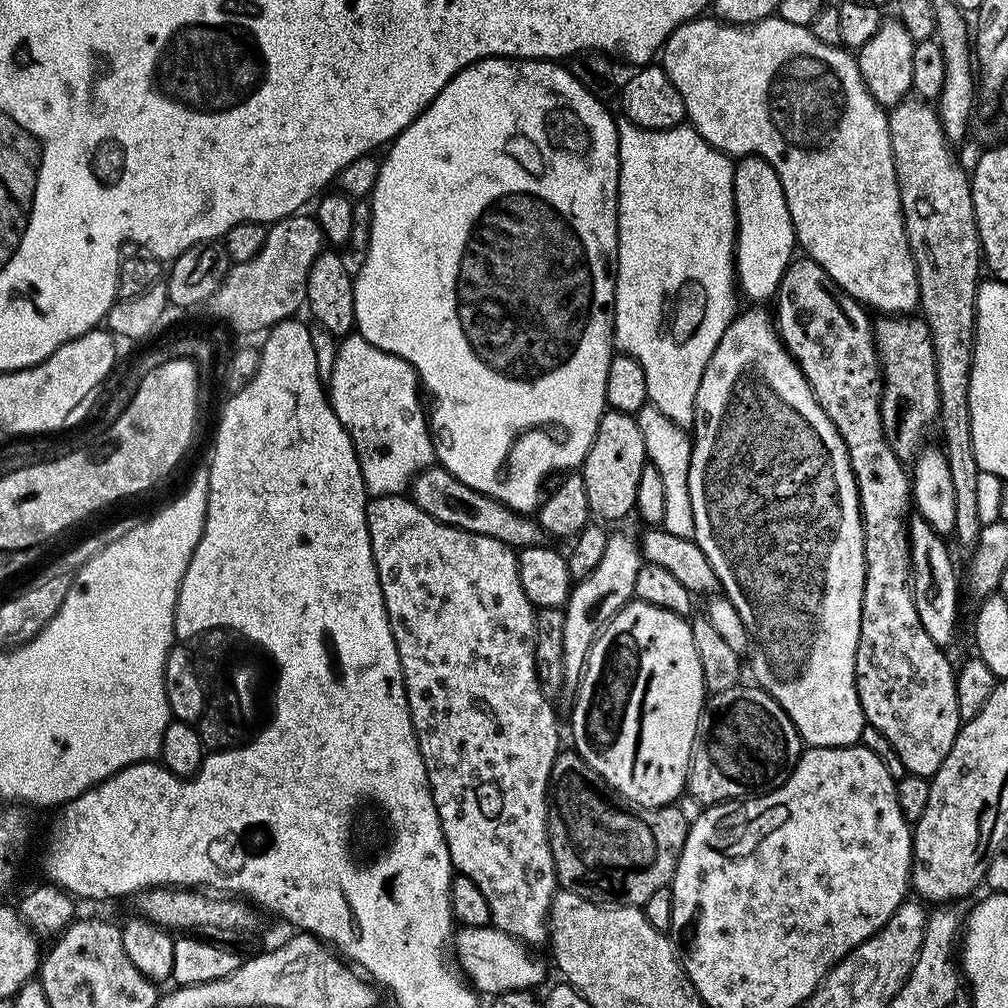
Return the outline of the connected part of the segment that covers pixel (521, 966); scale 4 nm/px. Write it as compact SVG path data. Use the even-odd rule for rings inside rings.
M495 926L486 928L461 927L454 936L454 956L458 961L459 971L466 977L469 985L480 994L483 992L495 994L506 990L522 990L523 988L535 989L536 984L542 983L544 980L544 964L540 960L535 960L528 952L531 951L519 940L515 940L510 934L499 932Z

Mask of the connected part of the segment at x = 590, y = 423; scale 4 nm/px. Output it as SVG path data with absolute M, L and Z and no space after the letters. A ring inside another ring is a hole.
M491 56L491 57L490 57L490 59L488 59L488 60L479 60L479 62L478 62L478 63L477 63L477 64L471 64L471 65L470 65L470 67L469 67L469 68L464 68L464 69L463 69L463 70L462 70L462 71L461 71L461 72L459 72L459 73L458 73L458 75L456 75L456 76L455 76L455 77L454 77L454 78L453 78L453 80L452 80L452 81L451 81L451 82L450 82L450 83L448 83L448 84L447 84L447 85L446 85L446 87L444 87L444 88L443 88L443 89L442 89L442 91L440 91L440 92L439 92L439 94L437 94L437 95L436 95L436 97L435 97L435 98L434 98L434 102L433 102L433 103L432 103L432 104L431 104L431 106L429 106L429 107L428 107L428 108L427 108L427 109L426 109L426 111L425 111L425 112L424 112L424 113L423 113L423 114L422 114L422 115L420 115L420 116L419 116L419 117L418 117L418 118L417 118L417 119L416 119L416 121L415 121L415 122L414 122L414 123L412 123L412 125L411 125L411 126L409 126L409 127L408 127L408 128L407 128L407 129L406 129L406 130L405 130L405 131L404 131L404 132L402 132L402 133L400 133L400 135L399 135L399 136L397 136L397 137L396 137L396 139L395 139L395 140L393 140L393 141L391 141L391 144L390 144L390 147L389 147L389 148L388 148L388 149L387 149L387 151L385 151L385 152L384 152L384 153L383 153L383 155L384 155L384 154L385 154L385 156L382 156L382 159L381 159L381 160L380 160L380 173L379 173L379 174L378 174L378 182L377 182L377 183L376 183L376 185L375 185L375 186L374 186L374 190L373 190L373 191L372 191L372 195L371 195L371 197L370 197L370 203L371 203L371 205L372 205L372 233L371 233L371 234L370 234L370 238L369 238L369 239L368 239L368 251L367 251L367 252L365 252L365 253L363 253L363 256L362 256L362 260L364 260L364 265L362 265L362 266L361 266L361 268L360 268L360 273L359 273L359 272L358 272L358 271L357 271L357 272L356 272L356 273L355 273L355 276L354 276L354 314L355 314L355 315L356 315L356 327L355 327L355 331L356 331L356 332L357 332L357 333L359 333L359 335L361 335L361 336L364 336L364 337L365 337L365 338L366 338L366 339L368 339L368 340L369 340L369 342L371 342L371 344L373 344L373 346L374 346L374 347L376 347L376 348L381 348L381 349L382 349L382 350L386 350L386 351L387 351L387 352L389 352L389 353L390 353L390 354L394 354L394 355L395 355L395 356L397 356L397 357L398 357L398 358L402 358L402 359L403 359L403 360L405 360L405 362L407 362L407 364L408 364L408 365L409 365L409 366L411 366L411 368L412 368L412 369L414 369L414 371L415 371L415 372L416 372L416 374L417 374L417 377L418 377L418 379L419 379L419 381L420 381L420 383L421 383L421 385L422 385L422 388L423 388L423 391L424 391L424 392L425 392L425 393L427 393L427 395L428 395L428 392L429 392L429 394L430 394L430 395L432 395L432 408L431 408L431 404L430 404L430 431L431 431L431 433L432 433L432 451L433 451L433 453L434 453L434 456L435 456L435 459L436 459L436 460L437 460L437 461L438 461L438 464L439 464L439 467L441 467L441 468L445 468L445 469L446 469L446 471L447 471L447 472L449 472L449 473L450 473L450 474L454 474L454 478L458 478L458 482L466 482L466 486L470 486L470 487L471 487L471 488L473 488L473 489L474 489L474 490L478 490L478 491L479 491L479 492L481 492L481 493L482 493L482 494L486 494L486 495L487 495L487 496L492 496L492 497L494 497L494 499L496 499L496 501L498 501L498 503L499 503L499 504L505 504L505 505L506 505L506 507L508 507L508 508L510 508L510 509L512 509L512 511L514 511L514 512L519 512L519 513L521 513L521 514L532 514L532 513L535 513L535 512L536 512L536 511L537 511L537 509L539 509L539 507L540 507L540 505L541 505L541 503L542 503L542 495L541 495L541 496L540 496L540 487L542 487L542 486L543 486L543 484L544 484L544 479L546 479L546 478L547 478L547 476L552 476L552 475L554 475L554 474L555 474L555 472L560 472L560 471L562 471L562 470L563 470L563 468L576 468L576 469L579 469L579 468L580 468L580 467L581 467L581 465L583 465L583 463L584 463L584 459L585 459L585 458L586 458L586 454L587 454L587 453L588 453L588 451L589 451L589 450L590 450L590 446L591 446L591 445L592 445L592 443L593 443L593 442L594 442L594 434L595 434L595 433L596 433L596 431L597 431L597 430L598 430L598 426L599 426L599 425L600 425L600 420L601 420L601 419L602 419L602 417L604 417L604 413L605 413L605 411L606 411L606 405L605 405L605 403L604 403L604 399L605 399L605 398L606 398L606 370L610 370L610 362L611 362L611 361L612 361L612 358L613 358L613 355L614 355L614 316L613 316L613 313L612 313L612 312L611 312L611 311L610 311L610 309L611 309L611 308L612 308L612 307L613 307L613 305L615 305L615 302L616 302L616 277L615 277L615 275L614 275L614 261L615 261L615 258L616 258L616 251L617 251L617 250L618 250L618 234L619 234L619 233L620 233L620 227L619 227L619 226L618 226L618 218L617 218L617 217L616 217L616 199L617 199L617 198L618 198L618 182L619 182L619 181L620 181L620 155L619 155L619 154L618 154L618 130L617 130L617 129L616 129L616 122L617 122L617 117L616 117L616 116L615 116L615 115L613 115L613 116L611 116L611 114L610 114L610 113L608 113L608 112L607 112L607 110L606 110L606 109L604 109L604 107L606 107L606 104L605 104L605 101L602 101L602 100L600 100L600 99L599 99L599 98L598 98L598 97L596 97L596 96L595 96L595 95L594 95L594 94L590 94L590 90L586 90L586 86L582 86L582 82L578 82L578 78L574 78L574 74L573 74L573 73L572 73L572 72L569 72L569 71L568 71L568 69L567 69L567 67L565 67L565 65L564 65L564 64L563 64L563 63L560 63L560 62L553 62L553 61L551 61L551 60L513 60L513 59L511 59L511 58L509 58L509 57L507 57L507 56Z

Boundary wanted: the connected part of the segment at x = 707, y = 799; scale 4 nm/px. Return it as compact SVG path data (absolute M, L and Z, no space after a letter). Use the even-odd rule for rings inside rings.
M744 687L711 693L700 711L686 792L703 806L773 792L800 761L800 731L786 710L760 688Z

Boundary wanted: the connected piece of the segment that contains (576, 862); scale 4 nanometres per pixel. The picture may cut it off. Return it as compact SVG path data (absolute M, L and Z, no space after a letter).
M561 750L554 758L554 766L548 779L548 841L554 858L556 883L563 891L573 892L587 900L615 902L620 906L643 906L646 902L650 902L650 894L654 894L654 890L662 890L671 885L678 866L678 858L682 854L682 846L688 837L688 826L689 823L682 818L677 806L647 808L615 792L575 750Z

